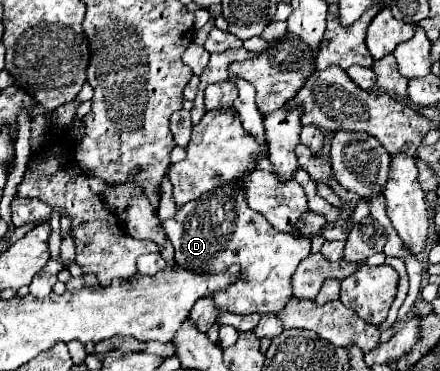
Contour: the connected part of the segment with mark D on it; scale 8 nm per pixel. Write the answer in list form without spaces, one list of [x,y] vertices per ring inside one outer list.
[[[240,181],[216,187],[204,197],[180,207],[174,219],[162,221],[162,227],[176,249],[174,259],[178,265],[196,273],[220,273],[220,269],[230,267],[230,261],[242,267],[240,281],[214,295],[220,311],[230,313],[280,313],[294,295],[290,281],[298,263],[310,255],[310,239],[272,229],[260,213],[248,207]]]

